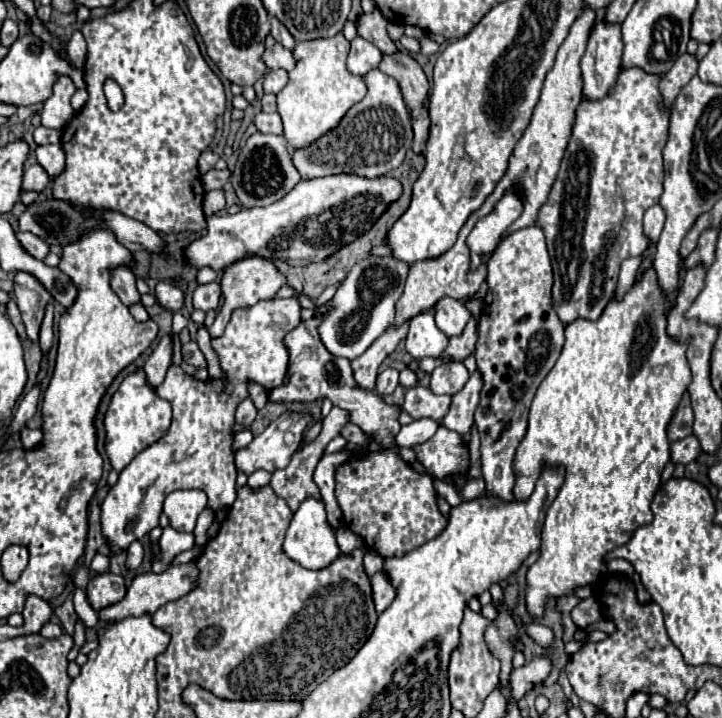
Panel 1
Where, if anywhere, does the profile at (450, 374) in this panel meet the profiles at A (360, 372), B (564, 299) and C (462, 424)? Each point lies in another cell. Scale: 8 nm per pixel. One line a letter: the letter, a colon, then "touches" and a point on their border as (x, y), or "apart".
A: apart
B: apart
C: touches (462, 388)

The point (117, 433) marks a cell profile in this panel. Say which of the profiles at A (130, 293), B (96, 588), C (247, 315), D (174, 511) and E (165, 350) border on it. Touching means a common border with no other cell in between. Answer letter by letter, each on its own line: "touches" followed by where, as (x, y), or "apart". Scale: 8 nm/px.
A: apart
B: apart
C: touches (160, 436)
D: apart
E: touches (146, 380)

